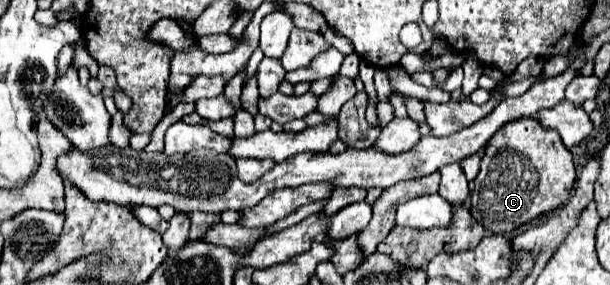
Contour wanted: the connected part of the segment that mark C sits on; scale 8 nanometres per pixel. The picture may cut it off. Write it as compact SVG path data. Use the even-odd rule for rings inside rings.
M535 119L507 123L487 143L481 171L471 193L471 215L493 235L507 235L547 211L561 207L573 191L575 165L557 131L545 131Z

